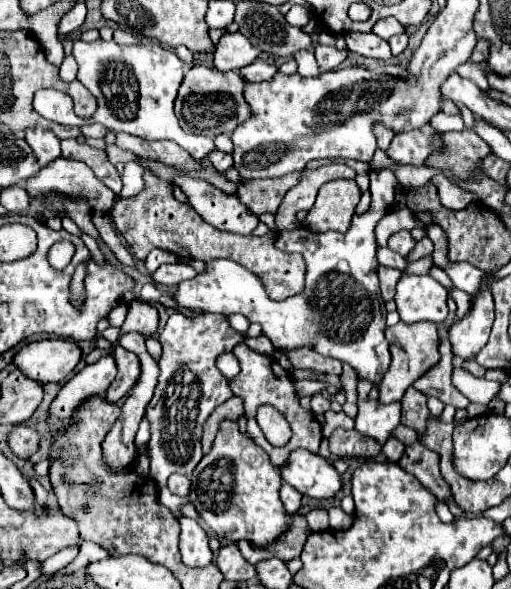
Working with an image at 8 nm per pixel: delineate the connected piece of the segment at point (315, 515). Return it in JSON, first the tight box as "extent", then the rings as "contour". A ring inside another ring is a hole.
{"extent":[306,509,328,531],"contour":[[[312,509],[306,515],[308,525],[312,531],[324,531],[328,529],[328,511],[326,509]]]}

